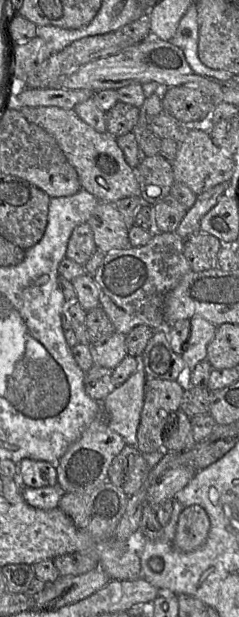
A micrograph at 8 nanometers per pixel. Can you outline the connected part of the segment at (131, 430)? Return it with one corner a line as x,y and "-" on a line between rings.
142,356
133,357
137,358
138,363
135,372
123,384
116,386
102,401
103,412
109,427
121,435
129,446
136,446
137,444
137,430
144,404
144,387
147,380

